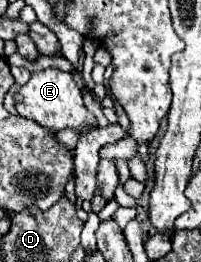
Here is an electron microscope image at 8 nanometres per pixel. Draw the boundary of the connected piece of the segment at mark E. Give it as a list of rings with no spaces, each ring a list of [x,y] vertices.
[[[54,67],[36,71],[36,73],[32,73],[30,81],[18,89],[18,95],[22,95],[22,101],[16,101],[18,115],[32,119],[50,131],[60,131],[66,127],[80,129],[86,123],[96,123],[94,115],[88,113],[84,107],[82,93],[80,93],[76,81],[72,79],[72,73],[66,73],[66,71],[60,71]]]

